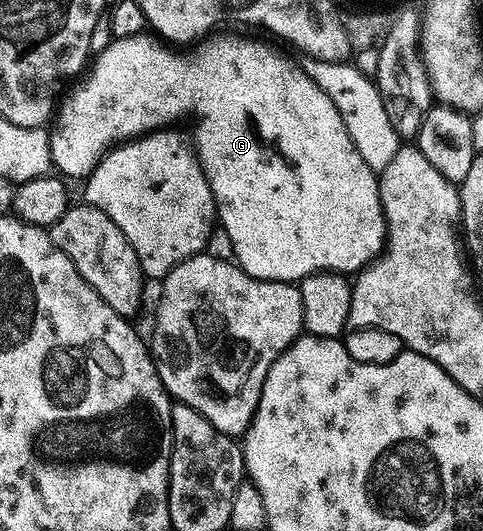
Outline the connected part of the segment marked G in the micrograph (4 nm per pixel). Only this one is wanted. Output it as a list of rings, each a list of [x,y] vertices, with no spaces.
[[[226,32],[223,36],[214,35],[207,35],[193,46],[186,46],[181,50],[172,50],[169,43],[163,42],[154,34],[143,34],[119,40],[111,39],[110,45],[93,57],[85,73],[86,81],[71,90],[70,97],[67,100],[65,97],[61,101],[60,111],[53,117],[52,127],[49,129],[51,165],[63,177],[85,178],[102,161],[107,152],[137,137],[157,132],[167,126],[174,126],[177,120],[191,116],[194,119],[192,148],[214,195],[217,223],[221,231],[223,228],[227,238],[230,239],[230,248],[235,256],[233,259],[238,267],[244,269],[249,276],[255,276],[261,280],[287,282],[300,282],[305,276],[310,276],[314,272],[357,273],[375,259],[382,250],[386,236],[386,219],[382,213],[382,203],[378,193],[378,176],[367,166],[364,158],[360,158],[344,126],[344,118],[340,118],[340,110],[336,110],[332,98],[328,98],[328,94],[318,85],[318,81],[310,77],[309,71],[305,67],[302,69],[296,61],[289,60],[280,49],[273,48],[262,40],[253,40],[250,36],[237,36],[234,32]]]

